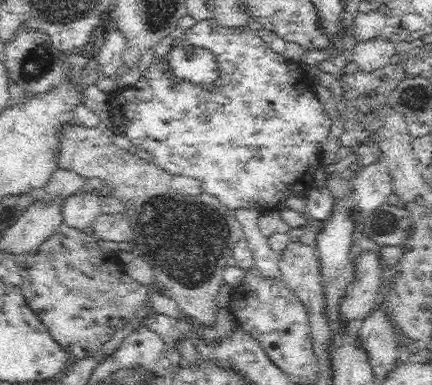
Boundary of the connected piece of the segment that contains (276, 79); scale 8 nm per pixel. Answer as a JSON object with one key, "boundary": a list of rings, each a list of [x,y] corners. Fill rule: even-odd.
{"boundary":[[[215,16],[196,21],[196,24],[185,28],[182,34],[172,42],[172,46],[167,54],[156,54],[150,66],[141,72],[140,78],[128,86],[118,87],[107,95],[107,103],[110,107],[111,118],[107,127],[111,132],[126,136],[134,148],[146,149],[150,153],[152,163],[160,169],[166,170],[172,175],[184,175],[192,177],[200,182],[202,193],[207,193],[218,198],[230,210],[248,209],[260,212],[282,209],[286,200],[290,197],[305,196],[315,185],[315,171],[322,165],[321,144],[330,134],[331,120],[328,114],[322,109],[320,101],[317,99],[314,85],[314,78],[310,77],[308,69],[300,62],[288,60],[284,53],[276,53],[260,39],[257,32],[249,29],[248,26],[228,26],[220,23]],[[176,48],[188,49],[189,51],[207,50],[214,61],[214,70],[218,72],[216,80],[212,84],[196,84],[192,80],[178,80],[174,74],[174,62],[172,62],[172,52]]]}

